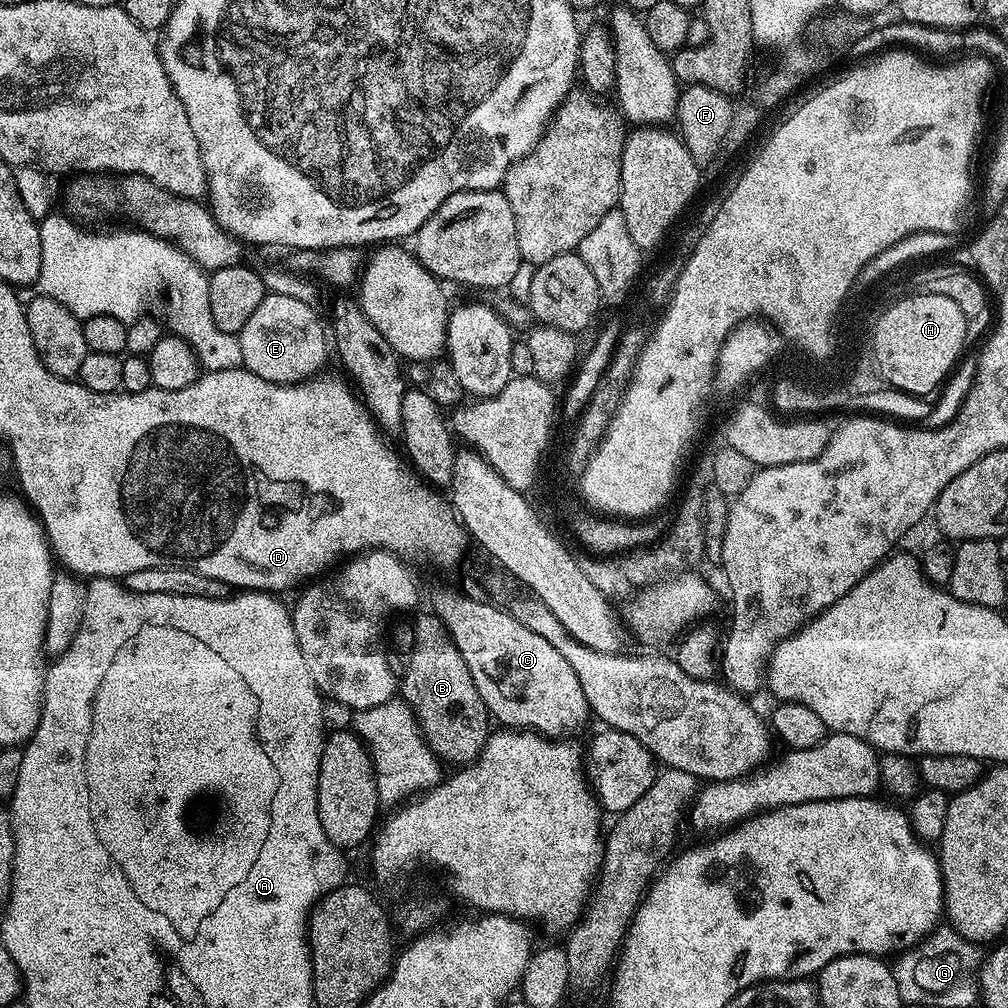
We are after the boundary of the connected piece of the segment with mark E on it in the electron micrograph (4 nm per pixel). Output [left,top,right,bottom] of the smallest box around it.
[238,292,330,384]

